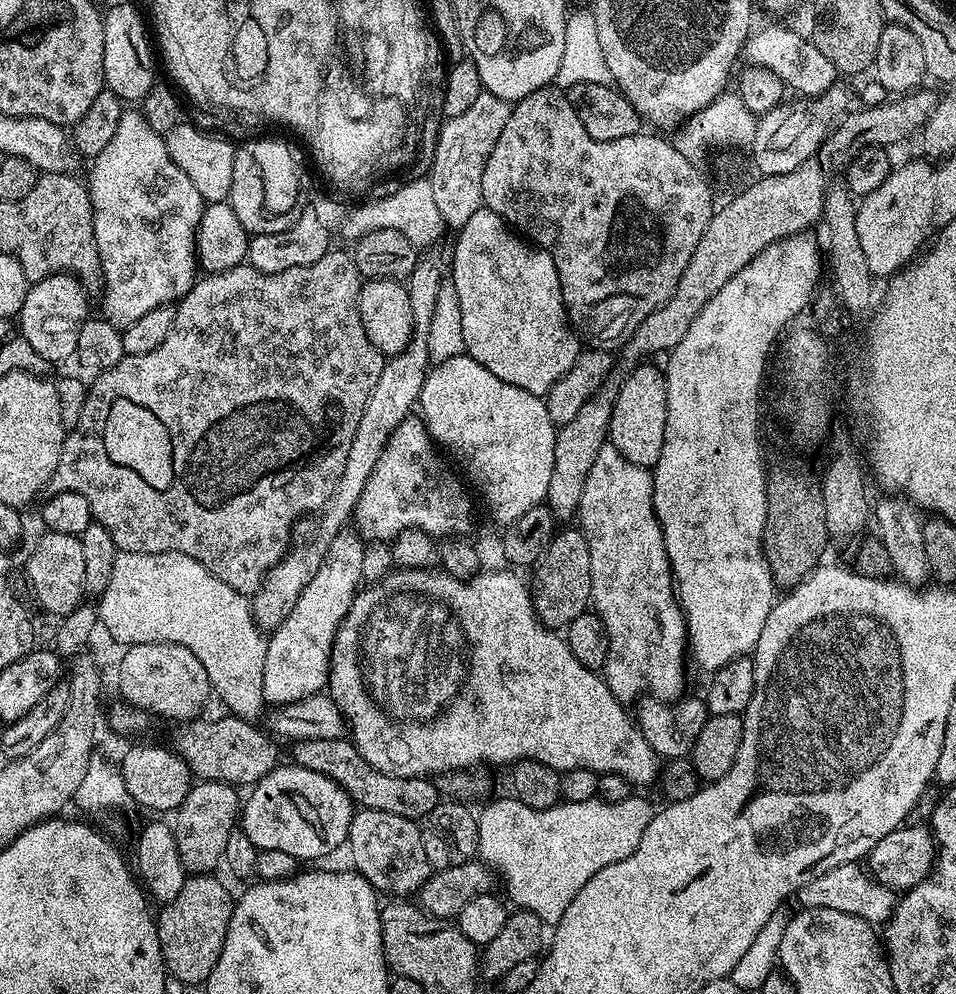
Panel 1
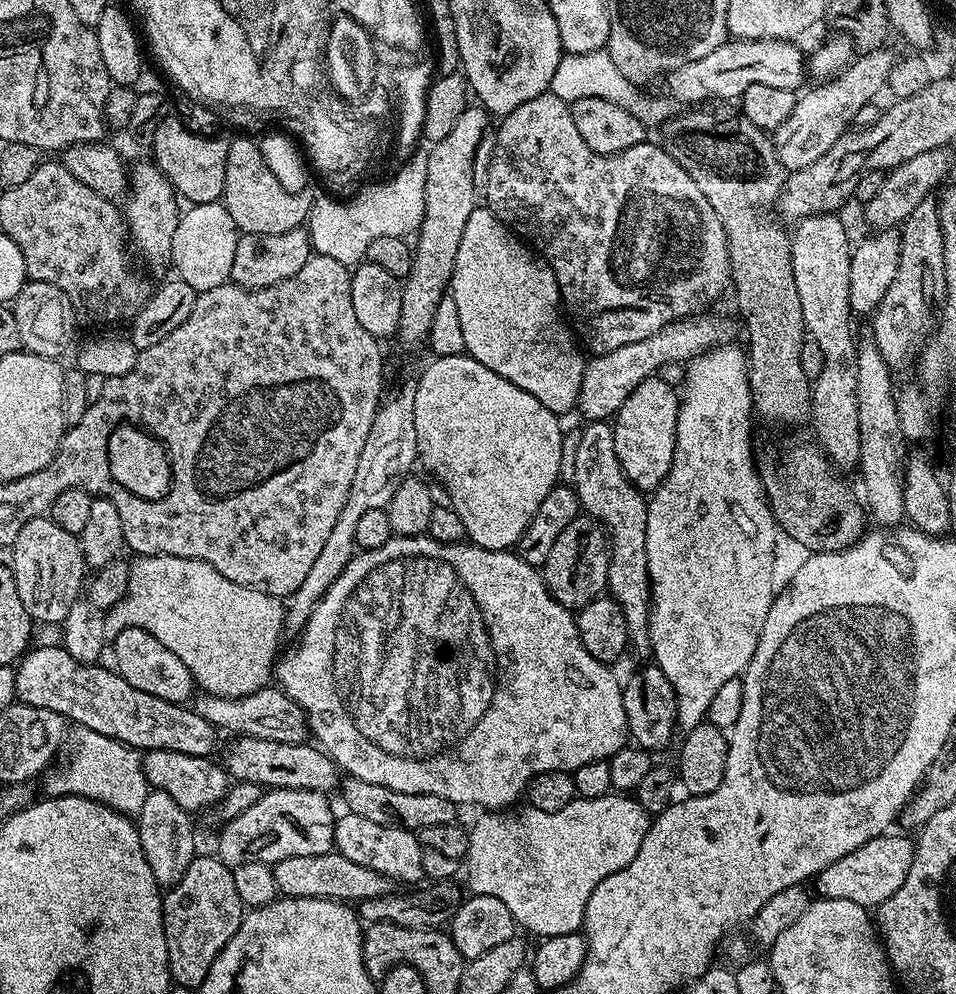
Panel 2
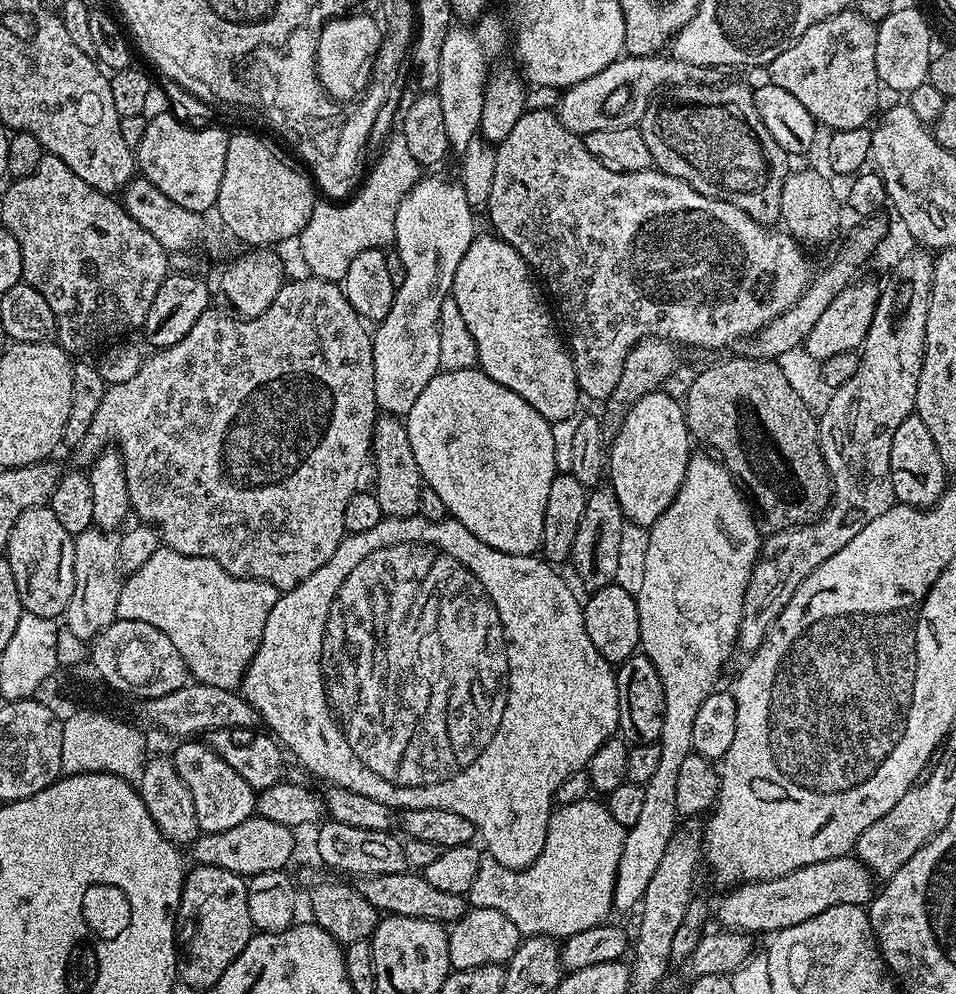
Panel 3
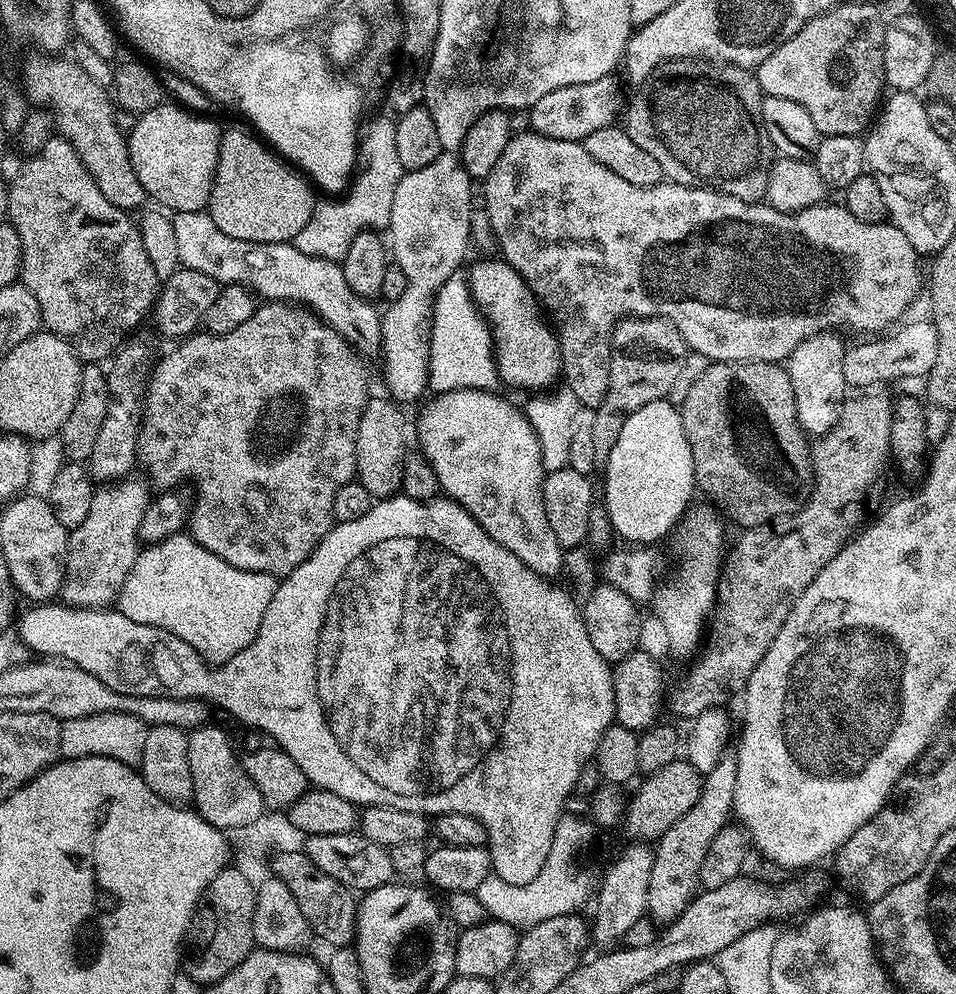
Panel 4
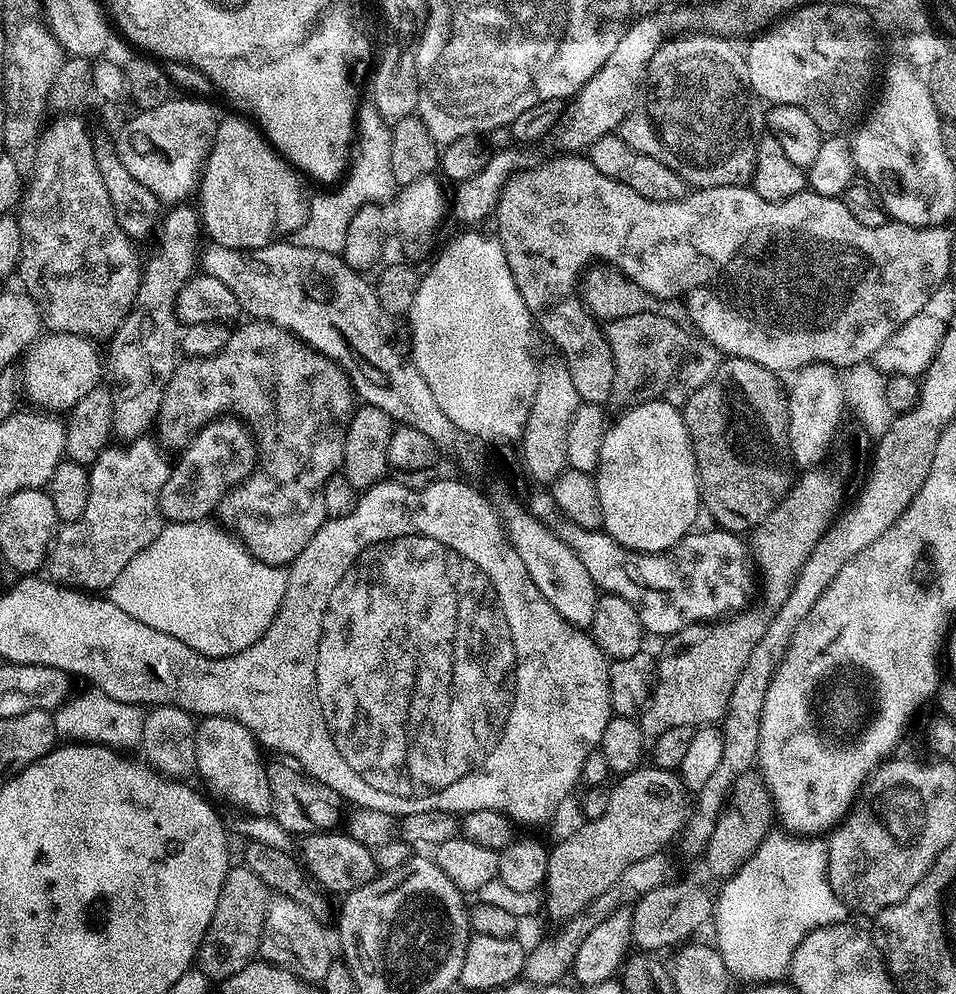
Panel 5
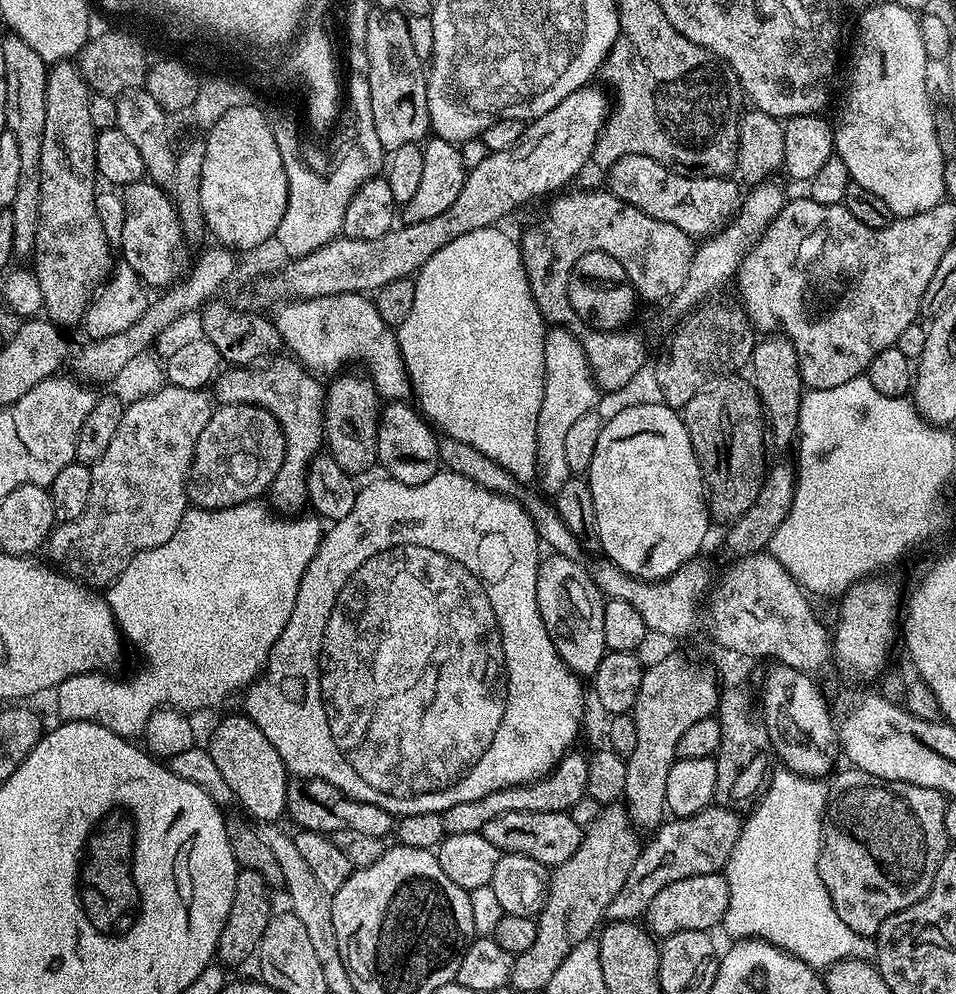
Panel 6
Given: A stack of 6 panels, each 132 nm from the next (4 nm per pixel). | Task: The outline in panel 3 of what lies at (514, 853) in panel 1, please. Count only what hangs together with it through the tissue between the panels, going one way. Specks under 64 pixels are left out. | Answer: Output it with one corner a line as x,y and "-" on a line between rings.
587,798
580,802
559,806
548,820
546,846
542,854
529,868
507,868
491,858
481,859
478,866
478,878
470,886
467,901
471,907
486,910
502,910
514,926
518,926
521,937
550,936
563,938
573,936
590,926
598,926
609,919
608,912
613,911
614,882
618,874
618,864
622,862
625,828
610,814
607,803

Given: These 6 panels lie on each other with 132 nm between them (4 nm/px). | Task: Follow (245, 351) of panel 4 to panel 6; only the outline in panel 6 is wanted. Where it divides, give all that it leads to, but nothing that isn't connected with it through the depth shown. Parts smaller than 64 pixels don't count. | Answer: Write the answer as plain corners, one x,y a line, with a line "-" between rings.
280,358
269,359
259,366
232,366
229,367
229,372
228,369
221,371
214,381
214,389
216,388
214,396
220,404
253,404
259,408
264,408
278,422
284,435
284,461
270,489
270,497
272,496
270,504
277,513
296,514
303,509
300,507
305,507
308,499
308,491
306,490
308,467
324,444
324,393
326,388
323,383
320,385
316,381
319,379
309,369
295,359
276,359

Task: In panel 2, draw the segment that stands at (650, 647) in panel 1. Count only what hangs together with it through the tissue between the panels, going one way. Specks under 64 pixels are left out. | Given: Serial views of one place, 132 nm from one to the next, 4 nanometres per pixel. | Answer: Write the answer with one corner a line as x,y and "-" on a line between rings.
594,420
583,425
584,433
578,436
578,454
574,458
574,478
571,487
576,489
576,497
580,499
580,507
588,516
604,526
611,545
609,554
609,572
607,591
613,600
622,606
622,614
626,614
628,639
631,647
649,647
648,642
648,609
652,599
652,587
648,584
648,567
646,566
646,514
648,500
645,493
638,491
626,478
622,466
618,462
618,454
614,454
614,434
612,424
606,420

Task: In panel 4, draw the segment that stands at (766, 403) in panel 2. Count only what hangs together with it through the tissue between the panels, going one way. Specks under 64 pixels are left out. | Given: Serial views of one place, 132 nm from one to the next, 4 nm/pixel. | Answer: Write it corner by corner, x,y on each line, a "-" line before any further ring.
685,58
683,60
667,60
665,64
660,64
653,68
652,75
639,85
636,97
628,104
628,117
622,121
624,131
634,138
637,146
642,146
646,154
651,154
658,166
662,166
665,177
673,184
687,184
690,188
711,188
713,192
725,192
728,196
733,196
739,200
750,200
753,202
763,201
766,197
766,182
768,181
768,172
772,168
774,159
774,149
770,138
766,134
766,126
762,122
762,102
764,93
760,90
760,84
755,75
747,68
740,68
736,64
726,64
709,60
707,58

